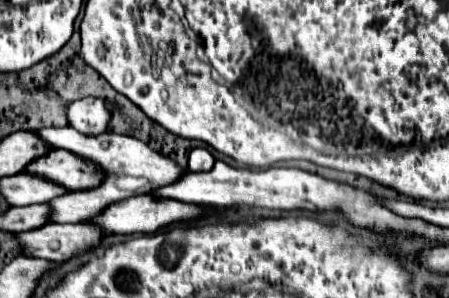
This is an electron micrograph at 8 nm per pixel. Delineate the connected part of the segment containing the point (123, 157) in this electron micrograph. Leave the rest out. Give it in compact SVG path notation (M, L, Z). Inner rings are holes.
M50 127L50 129L40 129L36 131L50 147L60 147L68 149L84 159L96 161L104 171L106 179L102 181L100 187L90 189L90 191L70 191L62 197L56 197L50 201L52 213L50 221L54 223L86 223L88 219L94 219L102 207L110 207L110 203L116 203L118 199L128 199L130 195L146 195L150 191L156 191L158 187L166 187L166 183L172 183L178 179L178 175L184 175L186 169L178 167L174 159L154 151L140 139L128 137L128 135L118 135L118 133L102 133L102 135L82 135L80 131L74 131L74 127Z

